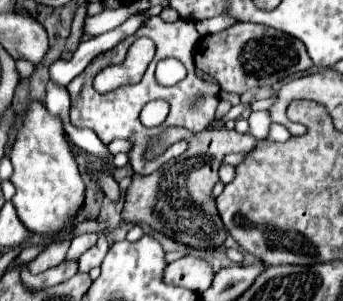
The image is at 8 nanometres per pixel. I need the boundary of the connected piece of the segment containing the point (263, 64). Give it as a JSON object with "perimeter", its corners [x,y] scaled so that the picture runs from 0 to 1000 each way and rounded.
{"perimeter":[[[700,73],[676,93],[583,126],[566,159],[566,213],[595,246],[618,252],[647,299],[688,306],[700,319],[735,292],[758,292],[776,279],[793,286],[834,252],[886,239],[915,219],[910,193],[892,173],[892,153],[869,126],[805,93],[735,73]]]}

